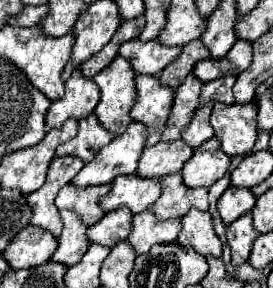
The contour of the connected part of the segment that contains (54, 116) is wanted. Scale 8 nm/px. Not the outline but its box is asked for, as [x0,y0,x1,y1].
[45,68,99,128]

